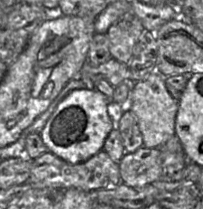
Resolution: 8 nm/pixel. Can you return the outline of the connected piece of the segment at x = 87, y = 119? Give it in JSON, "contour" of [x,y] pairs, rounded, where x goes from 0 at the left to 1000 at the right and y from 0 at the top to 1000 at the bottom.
{"contour":[[[369,426],[345,435],[281,502],[197,636],[236,718],[350,785],[419,775],[507,718],[512,679],[557,617],[557,584],[527,522],[532,478],[483,431]]]}

